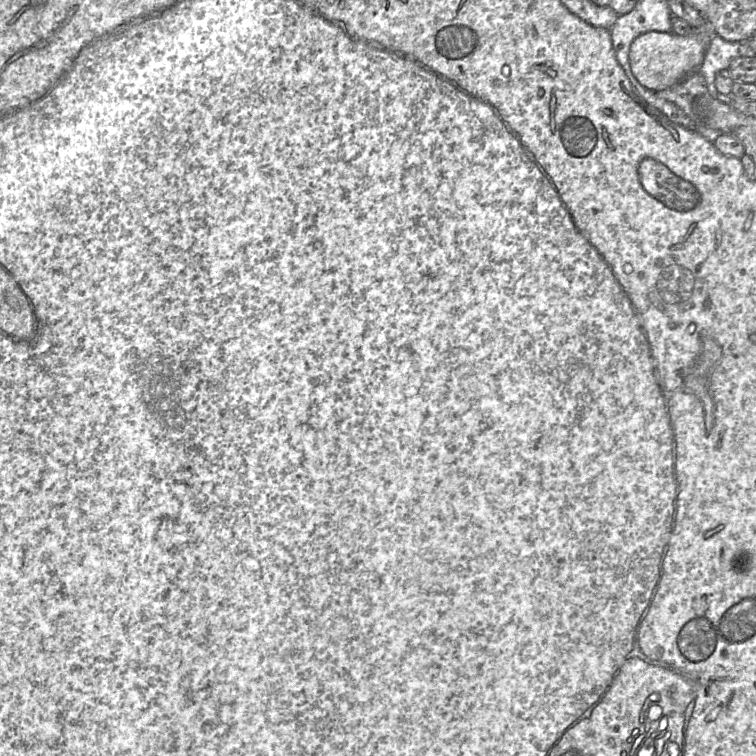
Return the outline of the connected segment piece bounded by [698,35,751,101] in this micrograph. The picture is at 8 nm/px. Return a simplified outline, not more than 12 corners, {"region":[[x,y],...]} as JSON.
{"region":[[712,38],[698,70],[711,96],[723,101],[716,74],[751,56],[748,41]]}

